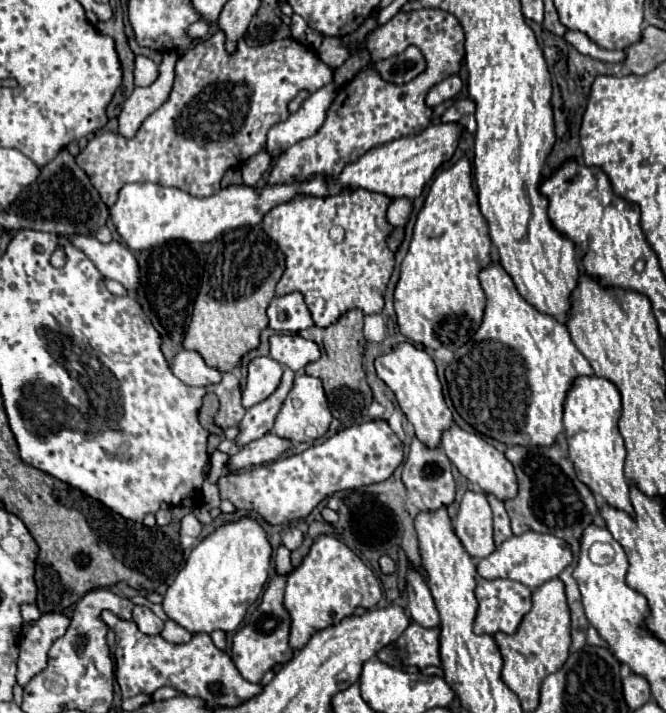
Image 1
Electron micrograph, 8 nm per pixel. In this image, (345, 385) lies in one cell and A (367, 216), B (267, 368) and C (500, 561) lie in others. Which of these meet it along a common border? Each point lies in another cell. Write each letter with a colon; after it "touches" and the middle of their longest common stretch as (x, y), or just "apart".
A: touches (345, 312)
B: apart
C: apart

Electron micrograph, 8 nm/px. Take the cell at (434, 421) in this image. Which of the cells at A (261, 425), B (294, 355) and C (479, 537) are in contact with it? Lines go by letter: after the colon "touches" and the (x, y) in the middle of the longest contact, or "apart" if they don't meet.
A: apart
B: apart
C: apart

